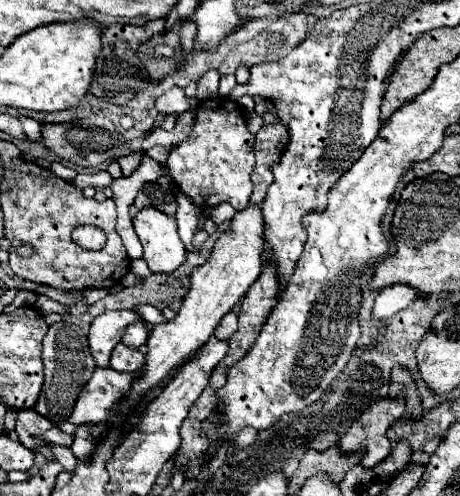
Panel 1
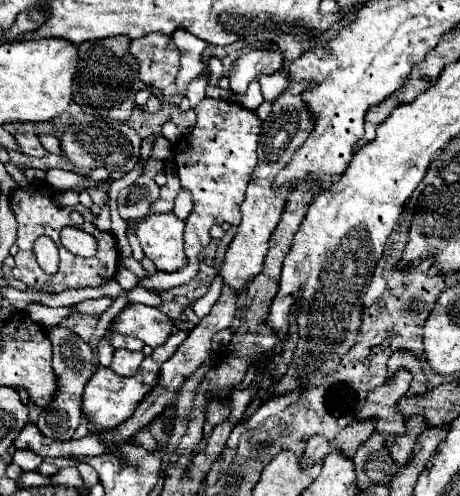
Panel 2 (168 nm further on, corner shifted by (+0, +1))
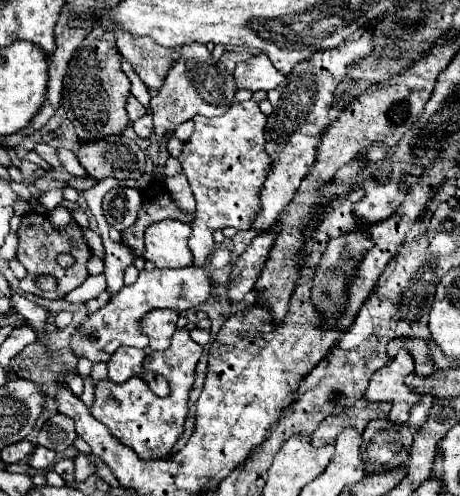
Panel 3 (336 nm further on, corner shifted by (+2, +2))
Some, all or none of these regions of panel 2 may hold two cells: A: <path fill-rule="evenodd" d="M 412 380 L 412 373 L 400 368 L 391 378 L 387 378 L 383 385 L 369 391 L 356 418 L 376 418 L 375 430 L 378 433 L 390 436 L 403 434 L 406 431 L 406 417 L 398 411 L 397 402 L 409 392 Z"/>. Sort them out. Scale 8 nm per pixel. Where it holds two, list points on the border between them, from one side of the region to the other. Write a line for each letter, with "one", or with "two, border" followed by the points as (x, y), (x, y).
A: one

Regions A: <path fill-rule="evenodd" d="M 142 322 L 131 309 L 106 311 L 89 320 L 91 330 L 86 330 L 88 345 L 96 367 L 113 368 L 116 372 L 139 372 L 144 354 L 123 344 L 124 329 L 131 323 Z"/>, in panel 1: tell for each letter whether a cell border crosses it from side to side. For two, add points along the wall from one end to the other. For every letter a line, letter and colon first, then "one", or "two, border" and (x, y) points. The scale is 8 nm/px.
A: two, border (122, 341), (119, 341), (110, 353), (110, 366)

